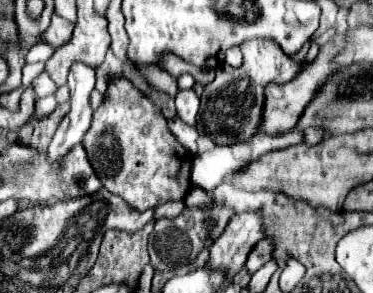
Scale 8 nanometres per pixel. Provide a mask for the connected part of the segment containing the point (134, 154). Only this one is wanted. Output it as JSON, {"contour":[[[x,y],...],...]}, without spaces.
{"contour":[[[119,74],[111,78],[103,104],[93,112],[83,148],[103,186],[139,212],[169,200],[183,200],[189,190],[191,154],[175,142],[159,106]]]}

